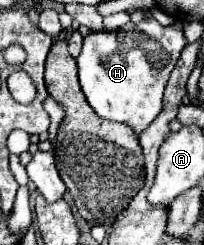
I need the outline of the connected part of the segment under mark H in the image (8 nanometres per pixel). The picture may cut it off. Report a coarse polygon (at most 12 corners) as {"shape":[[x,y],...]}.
{"shape":[[180,22],[90,30],[78,78],[136,134],[160,114]]}

